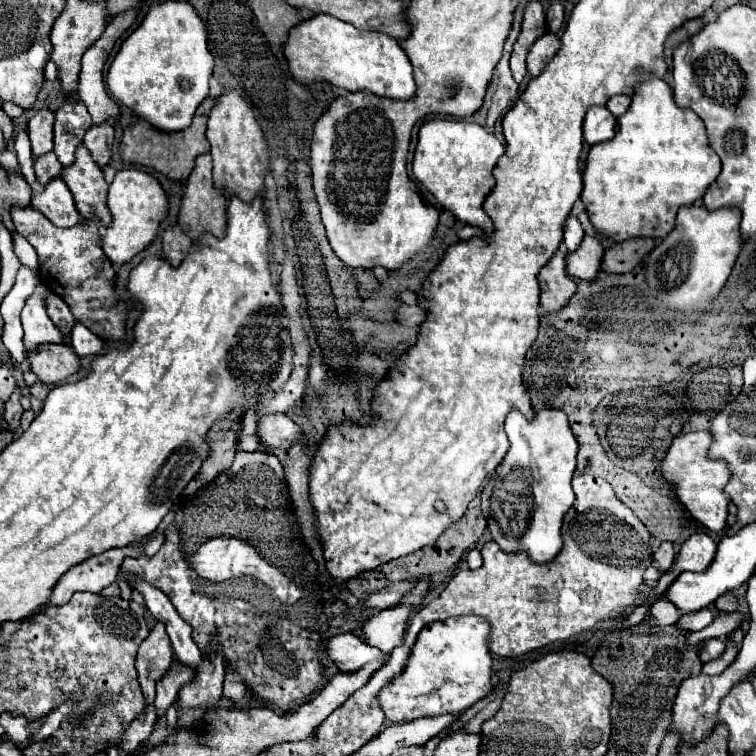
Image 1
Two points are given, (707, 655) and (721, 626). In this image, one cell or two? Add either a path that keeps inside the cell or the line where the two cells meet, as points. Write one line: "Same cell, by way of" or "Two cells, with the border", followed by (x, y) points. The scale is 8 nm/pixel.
Two cells, with the border (702, 643), (706, 642), (708, 639), (713, 638), (725, 639)

